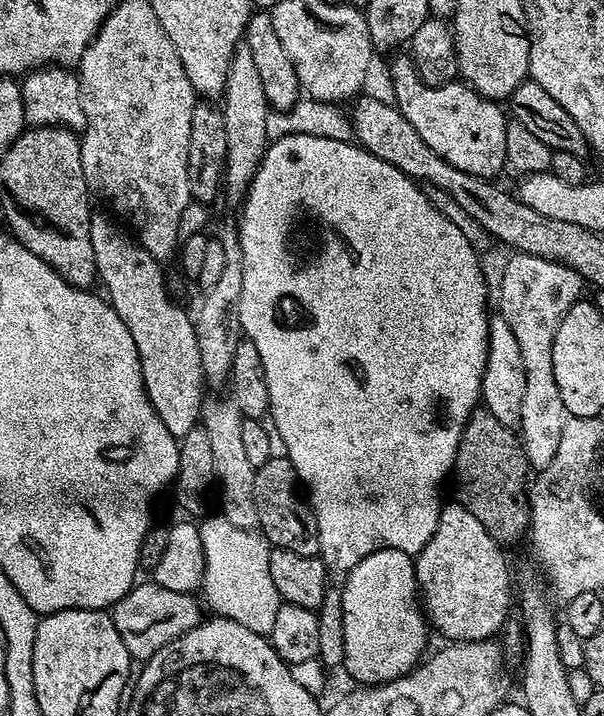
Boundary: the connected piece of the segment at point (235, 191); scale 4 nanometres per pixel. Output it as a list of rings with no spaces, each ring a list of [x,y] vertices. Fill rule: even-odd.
[[[247,46],[236,49],[230,62],[226,86],[222,93],[222,111],[226,122],[226,158],[224,159],[223,187],[228,192],[228,200],[239,205],[247,190],[257,166],[262,162],[264,152],[268,149],[270,139],[267,136],[267,116],[269,114],[266,93],[262,90],[262,81],[258,75],[258,66],[254,63],[254,54]]]

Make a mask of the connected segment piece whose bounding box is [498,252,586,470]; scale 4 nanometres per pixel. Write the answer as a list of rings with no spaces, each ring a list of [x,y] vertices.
[[[525,252],[512,254],[500,276],[498,315],[514,330],[522,350],[522,366],[526,366],[526,394],[522,398],[518,435],[529,465],[536,470],[550,466],[550,458],[554,458],[558,442],[562,442],[566,413],[554,378],[554,338],[560,319],[581,299],[583,288],[586,281],[573,268]]]

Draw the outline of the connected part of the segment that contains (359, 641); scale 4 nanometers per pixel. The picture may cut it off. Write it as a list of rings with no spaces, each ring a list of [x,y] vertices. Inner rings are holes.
[[[383,548],[374,554],[370,554],[366,558],[362,558],[362,562],[358,562],[358,566],[354,566],[352,571],[342,580],[342,591],[340,594],[340,613],[344,616],[344,663],[343,671],[348,671],[350,675],[364,686],[373,684],[383,684],[386,680],[394,680],[399,676],[404,676],[412,671],[417,664],[421,663],[422,657],[425,655],[424,647],[428,644],[428,632],[430,633],[430,624],[426,619],[425,609],[422,607],[421,597],[418,595],[416,586],[416,566],[413,557],[402,550],[394,550],[393,548]]]

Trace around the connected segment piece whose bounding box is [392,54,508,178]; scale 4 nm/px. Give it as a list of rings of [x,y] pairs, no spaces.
[[[404,54],[392,64],[392,92],[396,95],[394,99],[395,107],[400,109],[400,113],[408,119],[410,126],[450,166],[462,170],[466,174],[483,176],[485,178],[496,178],[499,172],[505,171],[504,159],[506,158],[506,112],[499,103],[488,100],[484,96],[477,94],[474,89],[469,88],[463,82],[453,82],[443,84],[440,88],[431,88],[420,81],[420,75],[416,72],[416,67],[412,65],[411,55]]]

